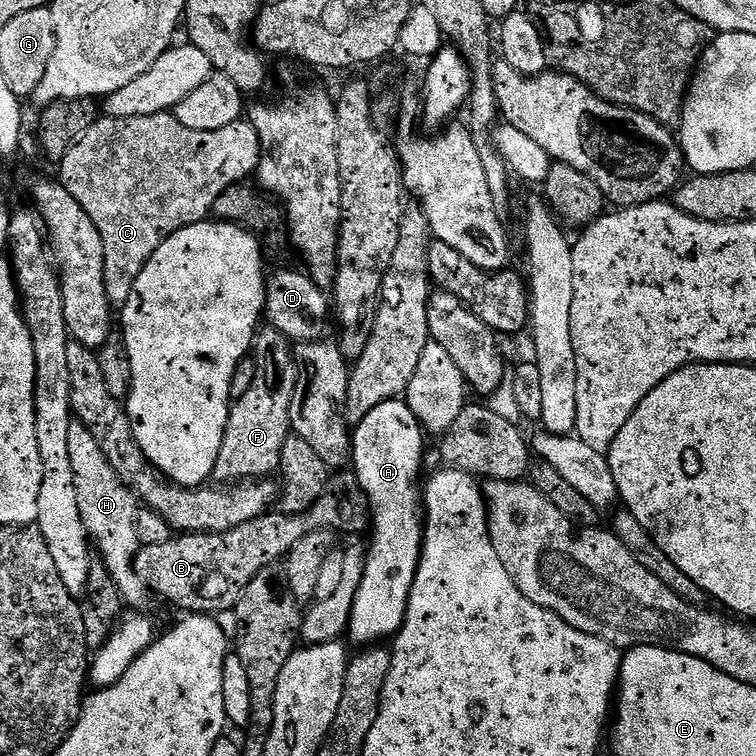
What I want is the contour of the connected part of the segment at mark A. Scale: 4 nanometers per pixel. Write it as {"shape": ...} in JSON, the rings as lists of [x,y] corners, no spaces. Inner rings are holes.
{"shape":[[[400,398],[391,400],[390,402],[382,402],[382,406],[374,406],[374,410],[370,410],[370,414],[366,414],[366,418],[362,418],[355,425],[352,432],[352,459],[351,467],[356,473],[358,482],[362,486],[362,490],[368,495],[368,505],[372,507],[372,518],[370,521],[370,537],[372,536],[372,545],[367,545],[366,559],[364,562],[364,573],[362,574],[362,582],[358,586],[358,594],[354,598],[354,610],[350,614],[350,622],[348,623],[347,635],[352,636],[352,640],[356,646],[376,646],[381,642],[387,641],[389,638],[395,637],[404,625],[406,618],[406,610],[408,609],[408,599],[410,598],[410,590],[414,586],[414,578],[416,571],[420,565],[420,551],[424,548],[424,521],[425,513],[422,511],[422,488],[416,485],[420,480],[420,463],[424,460],[424,436],[425,429],[420,423],[420,419],[412,413],[410,406]]]}

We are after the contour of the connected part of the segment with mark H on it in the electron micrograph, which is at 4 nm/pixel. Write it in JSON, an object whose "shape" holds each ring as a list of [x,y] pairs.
{"shape":[[[73,422],[70,426],[70,454],[74,466],[74,486],[78,486],[78,510],[82,510],[82,522],[94,541],[99,559],[109,568],[123,603],[128,606],[140,604],[150,596],[148,587],[136,572],[136,555],[142,547],[136,523],[142,505],[131,488],[120,481],[102,446],[98,446],[94,434],[90,434],[82,423]]]}

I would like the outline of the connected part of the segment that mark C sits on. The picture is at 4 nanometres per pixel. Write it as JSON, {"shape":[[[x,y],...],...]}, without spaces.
{"shape":[[[172,112],[146,114],[146,118],[104,116],[96,120],[94,126],[90,126],[90,130],[86,130],[86,134],[82,134],[82,138],[78,138],[78,142],[74,142],[74,146],[70,146],[70,154],[66,154],[66,158],[59,161],[60,176],[58,175],[58,180],[66,190],[70,190],[70,194],[74,194],[74,202],[78,202],[82,206],[82,210],[86,210],[86,214],[90,214],[90,222],[94,222],[94,226],[98,226],[98,234],[102,234],[102,246],[106,254],[106,294],[110,298],[110,302],[114,306],[123,306],[134,290],[134,282],[138,282],[138,274],[142,274],[142,270],[146,266],[146,262],[150,262],[154,250],[158,250],[158,246],[162,246],[162,242],[166,242],[166,238],[170,238],[170,234],[191,224],[201,224],[203,220],[209,219],[214,202],[218,202],[218,194],[222,194],[222,190],[226,190],[230,186],[247,181],[248,175],[251,172],[253,175],[259,169],[261,155],[258,134],[254,130],[254,126],[244,118],[235,120],[230,126],[222,126],[222,130],[189,130],[187,126],[182,126],[182,122],[178,122],[178,118]]]}

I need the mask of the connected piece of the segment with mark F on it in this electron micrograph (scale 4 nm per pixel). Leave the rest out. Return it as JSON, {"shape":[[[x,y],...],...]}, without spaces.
{"shape":[[[261,327],[254,341],[254,359],[257,366],[254,382],[250,390],[229,407],[222,450],[218,450],[214,476],[224,486],[271,477],[280,467],[282,448],[292,432],[290,406],[300,380],[293,341],[274,327]]]}

